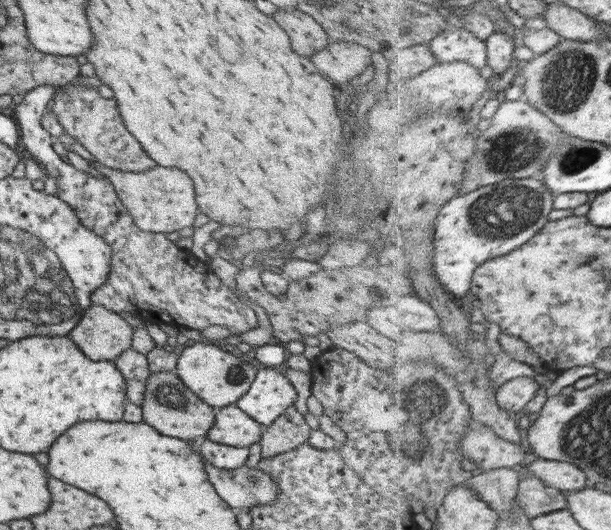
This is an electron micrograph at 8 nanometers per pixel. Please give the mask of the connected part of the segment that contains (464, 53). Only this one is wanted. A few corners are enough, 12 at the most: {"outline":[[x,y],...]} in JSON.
{"outline":[[446,28],[429,42],[436,62],[488,65],[488,46],[469,30]]}

